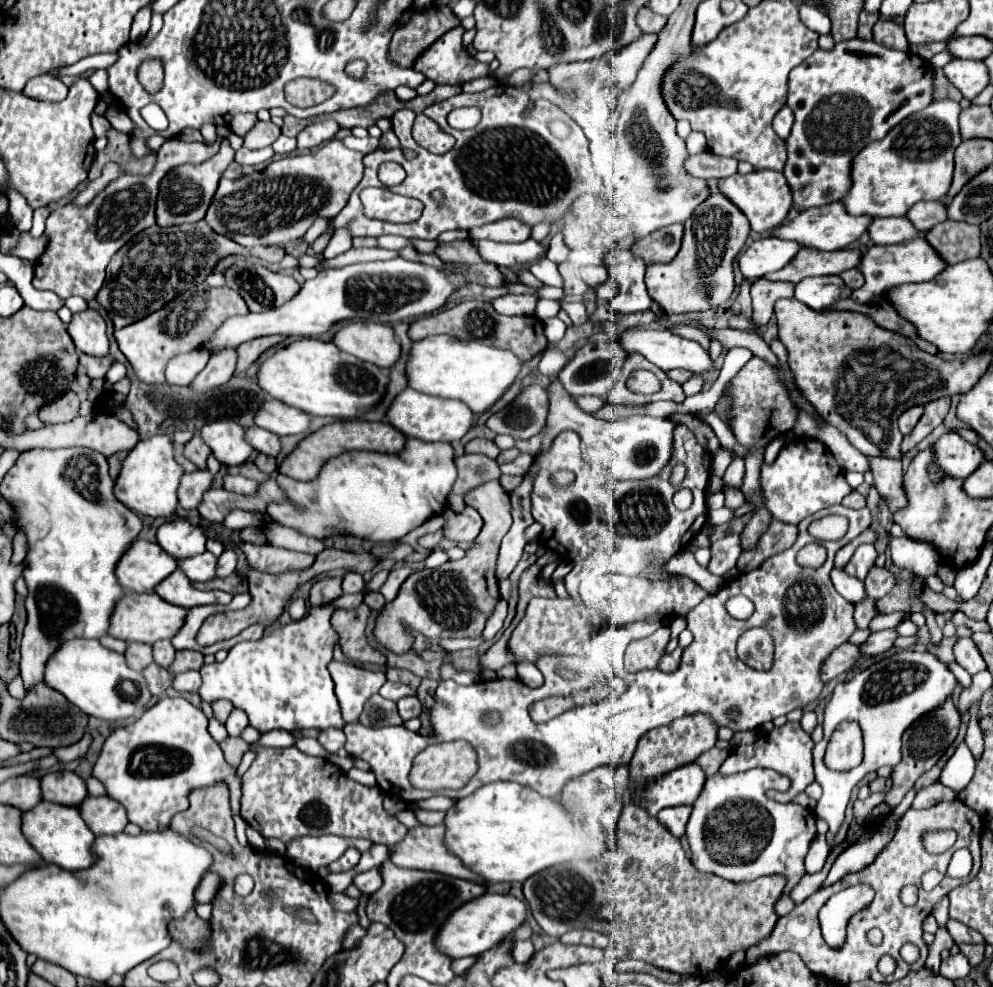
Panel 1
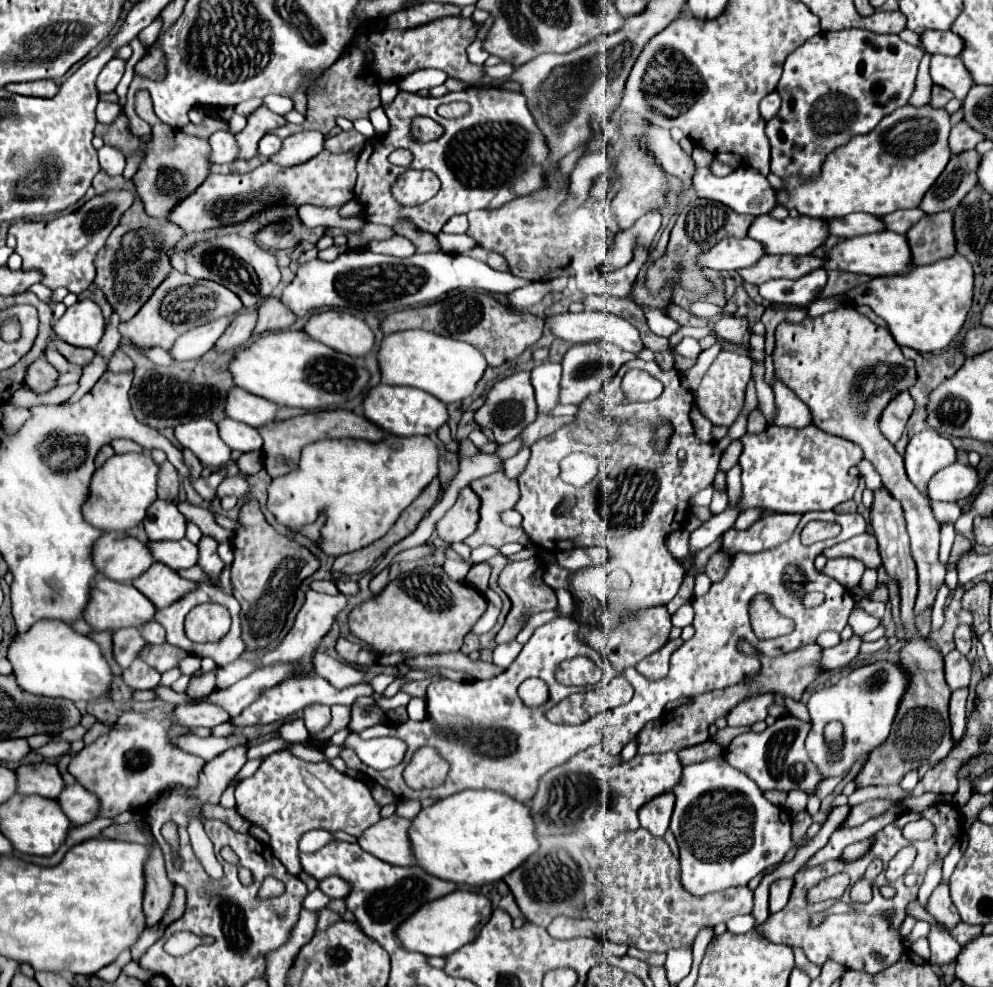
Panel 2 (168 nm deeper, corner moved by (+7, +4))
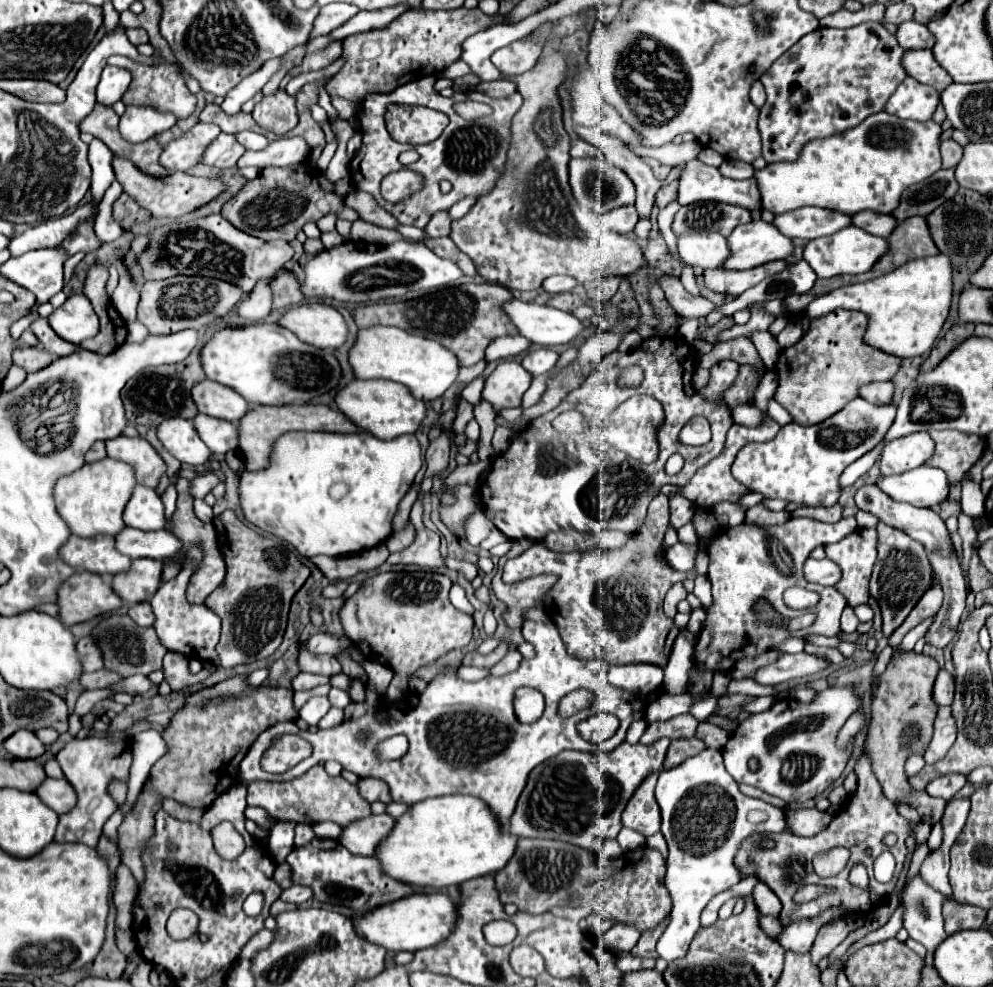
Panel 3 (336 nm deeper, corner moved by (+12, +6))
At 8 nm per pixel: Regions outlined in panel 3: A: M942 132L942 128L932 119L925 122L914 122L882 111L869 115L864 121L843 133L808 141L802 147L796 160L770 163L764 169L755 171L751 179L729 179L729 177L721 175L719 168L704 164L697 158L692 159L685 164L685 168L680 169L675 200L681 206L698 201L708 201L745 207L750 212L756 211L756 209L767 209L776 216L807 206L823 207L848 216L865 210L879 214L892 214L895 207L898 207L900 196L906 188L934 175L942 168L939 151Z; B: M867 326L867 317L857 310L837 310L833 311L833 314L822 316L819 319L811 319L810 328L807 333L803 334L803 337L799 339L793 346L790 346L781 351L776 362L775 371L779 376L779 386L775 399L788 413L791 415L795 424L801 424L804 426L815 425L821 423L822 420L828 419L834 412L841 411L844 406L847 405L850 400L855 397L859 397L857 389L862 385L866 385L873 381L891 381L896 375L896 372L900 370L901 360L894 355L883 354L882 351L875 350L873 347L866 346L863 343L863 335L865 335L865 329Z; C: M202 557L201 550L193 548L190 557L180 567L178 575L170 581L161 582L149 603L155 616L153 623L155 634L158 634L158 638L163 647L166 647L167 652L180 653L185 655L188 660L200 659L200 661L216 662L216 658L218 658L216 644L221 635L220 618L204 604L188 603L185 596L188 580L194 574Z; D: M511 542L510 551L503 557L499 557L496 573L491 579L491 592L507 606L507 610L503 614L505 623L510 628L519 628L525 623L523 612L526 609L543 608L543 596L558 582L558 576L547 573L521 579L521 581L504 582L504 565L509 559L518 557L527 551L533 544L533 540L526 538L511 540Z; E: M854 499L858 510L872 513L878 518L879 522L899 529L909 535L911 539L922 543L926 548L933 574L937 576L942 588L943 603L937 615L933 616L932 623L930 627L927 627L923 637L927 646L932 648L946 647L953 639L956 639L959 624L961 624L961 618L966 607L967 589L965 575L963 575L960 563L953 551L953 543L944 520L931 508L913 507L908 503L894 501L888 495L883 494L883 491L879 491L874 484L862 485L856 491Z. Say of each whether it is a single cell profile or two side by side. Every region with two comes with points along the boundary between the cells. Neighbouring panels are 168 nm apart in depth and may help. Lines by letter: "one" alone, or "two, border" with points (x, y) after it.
A: two, border (754, 178), (760, 195), (761, 209)
B: one
C: one
D: one
E: two, border (952, 549), (947, 555), (935, 550), (928, 553)

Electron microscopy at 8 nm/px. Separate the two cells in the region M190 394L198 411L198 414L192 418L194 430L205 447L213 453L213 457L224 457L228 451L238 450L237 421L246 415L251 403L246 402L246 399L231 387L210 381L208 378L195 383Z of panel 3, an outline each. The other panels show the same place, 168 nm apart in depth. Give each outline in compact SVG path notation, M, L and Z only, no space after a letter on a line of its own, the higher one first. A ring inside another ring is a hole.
M210 381L195 383L190 391L198 413L237 423L251 408L251 403L231 387Z
M202 413L194 416L192 423L198 438L210 449L213 457L224 457L228 451L238 450L237 423Z

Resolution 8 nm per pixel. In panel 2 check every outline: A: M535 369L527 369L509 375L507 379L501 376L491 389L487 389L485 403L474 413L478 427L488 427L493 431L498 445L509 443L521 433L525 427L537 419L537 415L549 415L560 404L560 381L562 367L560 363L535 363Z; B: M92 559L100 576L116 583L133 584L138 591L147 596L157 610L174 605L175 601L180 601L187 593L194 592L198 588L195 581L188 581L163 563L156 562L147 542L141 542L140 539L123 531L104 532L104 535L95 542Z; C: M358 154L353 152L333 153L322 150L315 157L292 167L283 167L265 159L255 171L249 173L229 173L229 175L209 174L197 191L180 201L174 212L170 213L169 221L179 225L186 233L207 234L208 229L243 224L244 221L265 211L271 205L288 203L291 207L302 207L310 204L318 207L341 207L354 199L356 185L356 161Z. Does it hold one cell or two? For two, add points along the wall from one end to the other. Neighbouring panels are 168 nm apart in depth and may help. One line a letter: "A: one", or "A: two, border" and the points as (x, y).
A: two, border (529, 369), (530, 385), (533, 389), (537, 410), (540, 413)
B: two, border (155, 562), (134, 579), (132, 583)
C: one

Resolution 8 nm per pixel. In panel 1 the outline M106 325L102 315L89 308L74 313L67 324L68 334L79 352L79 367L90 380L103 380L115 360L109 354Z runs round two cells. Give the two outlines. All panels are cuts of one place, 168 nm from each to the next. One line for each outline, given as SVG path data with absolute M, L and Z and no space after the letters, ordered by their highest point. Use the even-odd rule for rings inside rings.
M94 309L74 313L67 324L68 334L76 346L77 352L93 357L109 354L109 339L107 337L106 321Z
M79 352L78 360L80 369L88 374L90 380L103 380L106 376L106 372L111 369L115 359L110 354L102 357L93 357L91 355L85 355L85 353Z

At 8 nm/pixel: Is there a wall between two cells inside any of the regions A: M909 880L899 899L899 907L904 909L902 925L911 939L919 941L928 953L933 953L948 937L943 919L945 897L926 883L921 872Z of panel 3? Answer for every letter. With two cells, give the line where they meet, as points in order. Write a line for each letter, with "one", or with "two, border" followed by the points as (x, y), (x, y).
A: one

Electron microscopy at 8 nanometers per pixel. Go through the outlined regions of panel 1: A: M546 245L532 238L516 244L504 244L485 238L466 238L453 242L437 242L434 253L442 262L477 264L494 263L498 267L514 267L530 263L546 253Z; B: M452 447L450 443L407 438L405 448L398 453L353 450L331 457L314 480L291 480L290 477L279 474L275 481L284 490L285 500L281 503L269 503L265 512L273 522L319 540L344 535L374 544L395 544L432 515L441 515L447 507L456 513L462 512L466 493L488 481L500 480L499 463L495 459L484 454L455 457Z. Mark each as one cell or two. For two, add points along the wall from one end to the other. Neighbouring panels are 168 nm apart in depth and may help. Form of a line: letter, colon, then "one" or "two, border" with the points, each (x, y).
A: two, border (470, 238), (471, 246), (483, 261)
B: two, border (456, 457), (454, 459), (456, 475), (446, 499), (448, 506)

